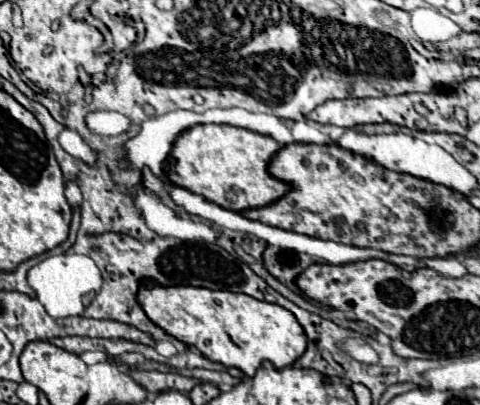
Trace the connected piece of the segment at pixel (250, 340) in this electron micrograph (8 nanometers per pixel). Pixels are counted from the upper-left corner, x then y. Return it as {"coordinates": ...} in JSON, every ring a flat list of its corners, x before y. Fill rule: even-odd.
{"coordinates":[[148,281,142,283,138,301,146,315,164,331,186,345,200,349,210,361,236,367,248,377,256,373,262,361,272,361,274,367,282,369,290,367,306,351,306,333,290,311,244,293,194,287,166,289]]}

